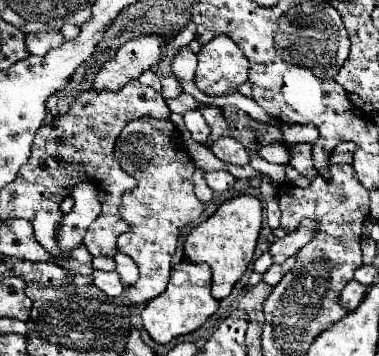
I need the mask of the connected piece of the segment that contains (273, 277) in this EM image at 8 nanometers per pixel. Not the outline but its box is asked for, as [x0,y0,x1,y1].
[262,257,294,287]

